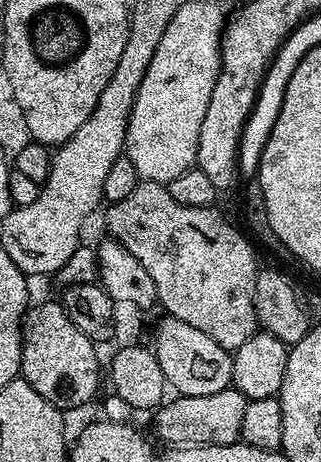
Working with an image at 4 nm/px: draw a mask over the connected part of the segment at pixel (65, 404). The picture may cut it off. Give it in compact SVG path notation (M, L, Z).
M61 301L42 302L39 306L31 305L22 319L22 369L21 377L25 378L44 400L51 402L63 412L69 412L73 406L82 406L94 398L98 390L98 354L96 344L72 320L68 320L68 312L63 308Z

